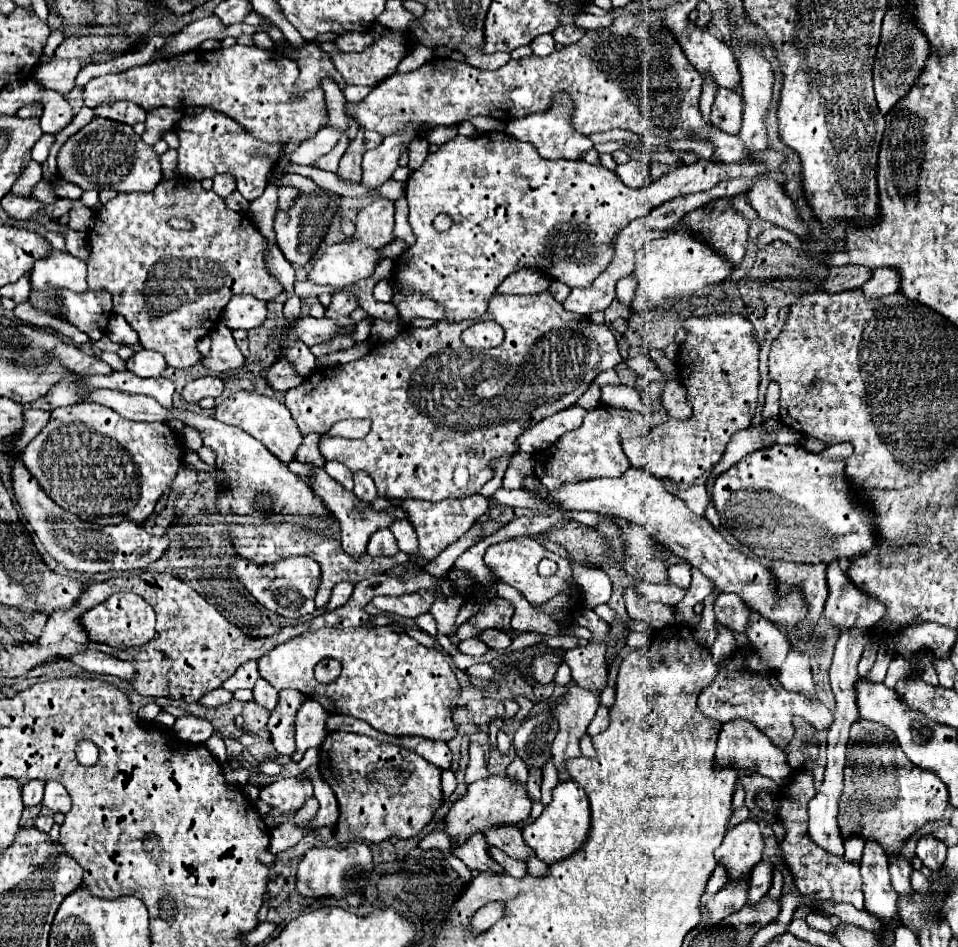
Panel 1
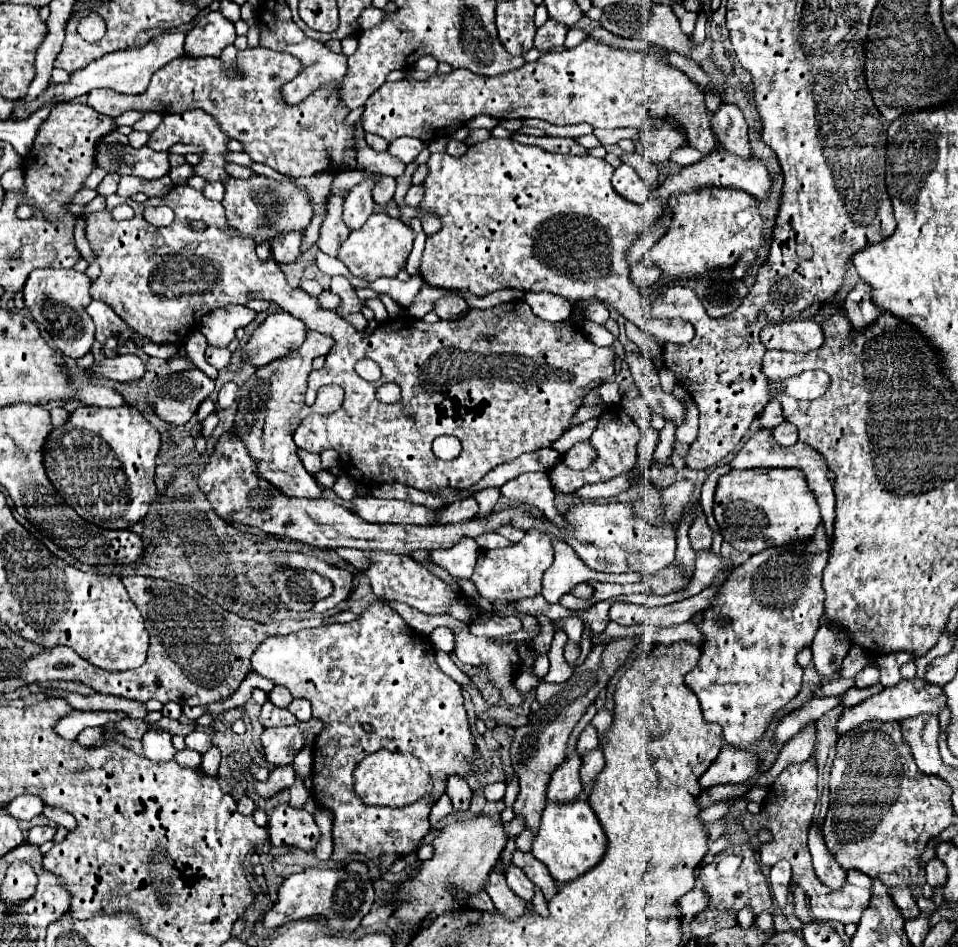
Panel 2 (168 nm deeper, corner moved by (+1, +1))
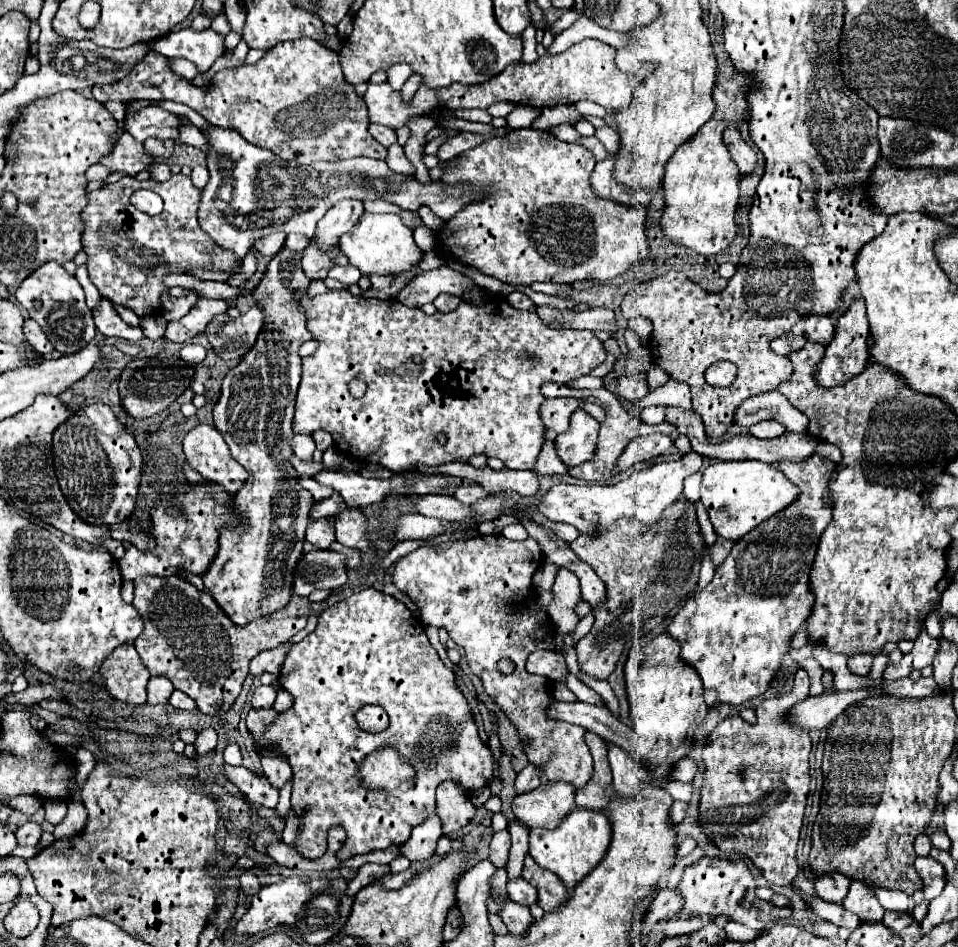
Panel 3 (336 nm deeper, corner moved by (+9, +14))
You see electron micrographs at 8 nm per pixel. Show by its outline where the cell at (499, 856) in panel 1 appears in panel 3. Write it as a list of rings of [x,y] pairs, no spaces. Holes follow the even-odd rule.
[[[522,876],[508,880],[506,890],[508,890],[508,894],[510,894],[510,898],[514,902],[524,904],[524,906],[530,906],[530,904],[534,904],[538,900],[538,894],[536,894],[534,886],[530,886],[530,882],[526,882]]]

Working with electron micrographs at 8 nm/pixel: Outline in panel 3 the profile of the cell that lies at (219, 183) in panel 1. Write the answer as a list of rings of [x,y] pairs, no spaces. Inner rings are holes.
[[[196,166],[196,168],[192,168],[192,174],[190,174],[190,178],[192,178],[192,182],[194,182],[194,186],[202,190],[202,188],[206,186],[206,182],[208,182],[208,178],[210,178],[210,174],[208,174],[208,170],[206,170],[206,166]]]

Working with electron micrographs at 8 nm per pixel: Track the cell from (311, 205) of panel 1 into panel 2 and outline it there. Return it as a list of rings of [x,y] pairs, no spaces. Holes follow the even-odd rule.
[[[302,231],[302,235],[290,233],[290,235],[284,235],[282,239],[274,239],[274,243],[272,243],[272,259],[276,263],[280,263],[280,265],[282,263],[294,263],[300,257],[302,237],[304,237],[304,231]]]

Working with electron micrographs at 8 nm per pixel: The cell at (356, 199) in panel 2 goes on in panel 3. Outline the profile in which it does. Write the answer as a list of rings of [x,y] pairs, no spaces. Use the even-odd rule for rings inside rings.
[[[358,200],[338,202],[338,206],[326,212],[326,216],[318,222],[318,230],[314,234],[322,250],[328,250],[334,244],[338,244],[338,238],[358,222],[362,212],[364,212],[364,206]]]

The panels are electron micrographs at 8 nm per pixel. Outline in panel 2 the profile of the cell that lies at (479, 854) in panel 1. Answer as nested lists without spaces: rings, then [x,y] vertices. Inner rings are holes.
[[[492,873],[492,875],[488,877],[488,883],[486,883],[486,893],[492,897],[498,913],[500,913],[504,919],[508,919],[508,921],[518,919],[518,917],[522,917],[522,915],[528,911],[526,903],[524,903],[522,899],[518,899],[518,897],[510,891],[510,887],[506,885],[504,875]]]

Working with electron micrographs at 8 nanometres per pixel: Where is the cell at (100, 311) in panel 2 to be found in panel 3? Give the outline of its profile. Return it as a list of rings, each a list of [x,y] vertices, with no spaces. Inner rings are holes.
[[[100,298],[100,304],[92,310],[94,316],[94,324],[96,328],[104,334],[104,336],[118,336],[130,342],[140,342],[144,338],[142,328],[132,328],[128,326],[116,312],[116,308],[112,306],[112,302],[108,298]]]

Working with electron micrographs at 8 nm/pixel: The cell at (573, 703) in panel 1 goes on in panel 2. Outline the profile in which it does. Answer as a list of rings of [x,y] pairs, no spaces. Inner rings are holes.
[[[574,753],[568,761],[564,761],[550,777],[546,799],[554,803],[572,803],[578,799],[582,791],[582,781],[580,781],[580,757]]]

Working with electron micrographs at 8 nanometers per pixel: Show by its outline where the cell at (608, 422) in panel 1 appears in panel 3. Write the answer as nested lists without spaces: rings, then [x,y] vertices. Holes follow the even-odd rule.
[[[600,388],[600,390],[594,390],[590,392],[594,394],[598,400],[602,400],[606,404],[604,412],[606,412],[606,420],[600,422],[600,436],[598,436],[598,446],[596,446],[596,452],[594,452],[594,458],[580,464],[580,466],[574,466],[574,468],[568,468],[568,474],[574,476],[574,478],[580,478],[580,480],[588,480],[588,482],[594,482],[594,480],[610,480],[612,478],[612,468],[614,468],[614,462],[618,460],[618,456],[622,454],[622,450],[626,448],[626,444],[638,436],[638,428],[640,428],[640,420],[632,418],[618,402],[618,398],[608,392],[606,388]]]

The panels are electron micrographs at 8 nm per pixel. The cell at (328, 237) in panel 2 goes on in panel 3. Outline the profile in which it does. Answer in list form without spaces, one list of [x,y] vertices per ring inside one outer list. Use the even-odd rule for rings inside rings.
[[[310,242],[310,246],[302,252],[302,268],[310,280],[324,280],[328,270],[336,264],[334,258],[340,254],[338,246],[332,246],[330,250],[324,250],[318,246],[318,242]]]

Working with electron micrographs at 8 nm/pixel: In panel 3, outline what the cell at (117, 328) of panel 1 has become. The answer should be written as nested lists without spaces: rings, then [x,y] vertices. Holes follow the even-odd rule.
[[[182,344],[178,356],[190,364],[200,364],[206,358],[206,350],[200,344]]]

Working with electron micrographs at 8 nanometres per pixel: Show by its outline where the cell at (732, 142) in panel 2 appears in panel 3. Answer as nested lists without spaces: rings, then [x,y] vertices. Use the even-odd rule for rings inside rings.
[[[726,124],[726,130],[724,130],[724,144],[728,146],[734,162],[738,164],[742,176],[750,174],[756,166],[756,154],[752,150],[750,144],[746,144],[746,140],[740,136],[740,130],[738,126],[734,124]]]

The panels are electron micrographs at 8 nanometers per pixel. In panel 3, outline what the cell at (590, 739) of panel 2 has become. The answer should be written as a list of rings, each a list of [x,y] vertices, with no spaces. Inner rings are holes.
[[[476,536],[464,542],[446,544],[440,552],[422,546],[410,552],[408,556],[402,556],[394,564],[392,582],[416,604],[420,612],[420,620],[426,626],[444,626],[450,638],[454,640],[454,644],[464,650],[468,666],[482,680],[486,694],[498,704],[500,710],[504,710],[510,716],[520,736],[526,740],[528,760],[540,768],[542,782],[566,780],[572,782],[574,788],[582,788],[592,776],[592,756],[584,742],[586,728],[570,722],[550,720],[550,717],[544,714],[544,708],[548,708],[556,699],[553,697],[552,690],[548,691],[547,678],[528,674],[524,668],[526,658],[534,650],[540,648],[554,650],[554,630],[538,624],[538,618],[544,616],[544,609],[538,606],[538,594],[532,588],[532,576],[540,568],[542,560],[544,556],[540,550],[540,542],[534,540],[532,536],[520,542],[508,540],[504,536]],[[504,658],[510,658],[516,664],[516,670],[512,674],[502,674],[496,668],[496,664]]]

